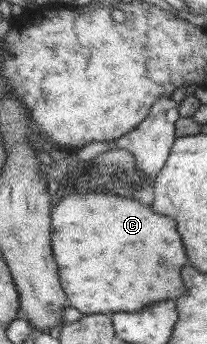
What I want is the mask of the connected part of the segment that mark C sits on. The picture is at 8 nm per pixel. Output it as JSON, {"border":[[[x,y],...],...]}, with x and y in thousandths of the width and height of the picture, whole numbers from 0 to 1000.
{"border":[[[319,552],[309,570],[246,596],[242,634],[251,744],[280,773],[290,831],[329,860],[333,890],[377,907],[406,916],[667,907],[705,884],[821,872],[889,849],[860,785],[908,756],[821,634],[744,622],[657,581],[483,558],[357,564],[338,552]]]}

